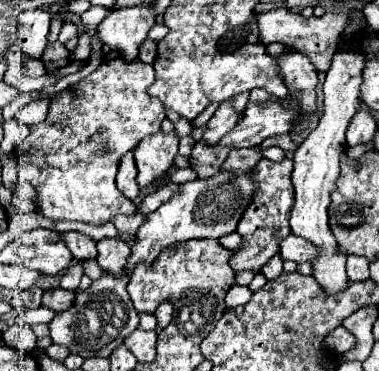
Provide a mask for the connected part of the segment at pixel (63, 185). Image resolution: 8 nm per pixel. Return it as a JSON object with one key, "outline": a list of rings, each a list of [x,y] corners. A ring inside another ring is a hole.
{"outline":[[[120,57],[110,59],[88,77],[88,93],[84,93],[82,99],[72,99],[72,107],[50,107],[46,119],[40,125],[30,127],[24,153],[18,159],[18,175],[32,183],[32,187],[38,191],[38,205],[44,217],[54,221],[66,219],[102,225],[116,215],[132,215],[136,211],[136,205],[118,191],[116,171],[122,155],[132,151],[142,141],[142,137],[158,133],[160,123],[166,117],[162,103],[150,99],[146,93],[152,83],[152,65],[146,65],[138,59],[130,63],[122,61]]]}

